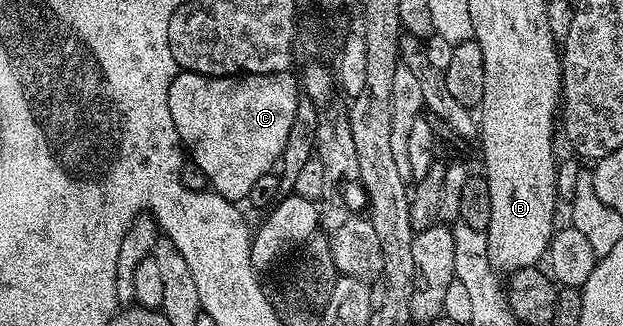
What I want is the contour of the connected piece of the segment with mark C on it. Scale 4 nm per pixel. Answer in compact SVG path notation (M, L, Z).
M191 70L175 73L172 88L166 89L166 109L172 114L172 124L176 124L176 132L189 161L191 158L202 169L213 193L235 204L241 203L241 198L242 201L249 199L252 184L275 169L300 103L300 82L292 75L290 70L275 74L239 74L228 78L213 78Z

